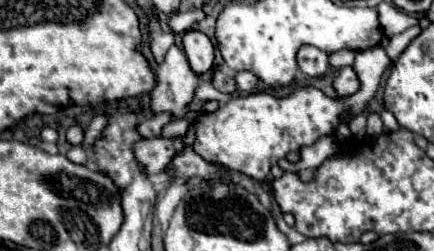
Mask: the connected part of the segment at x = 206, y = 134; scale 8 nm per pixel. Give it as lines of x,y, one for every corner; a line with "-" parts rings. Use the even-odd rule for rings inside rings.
380,46
356,52
352,68
358,74
360,90
348,98
330,98
314,86
300,86
286,98
276,98
266,92
236,96
220,104
216,112
204,114
198,120
194,152
208,162
222,164
254,180
266,180
278,160
286,158
290,152
300,152
304,146
312,146
324,136
332,136
340,124
340,118
350,122
362,114
370,98
376,94
380,78
388,66
390,58

